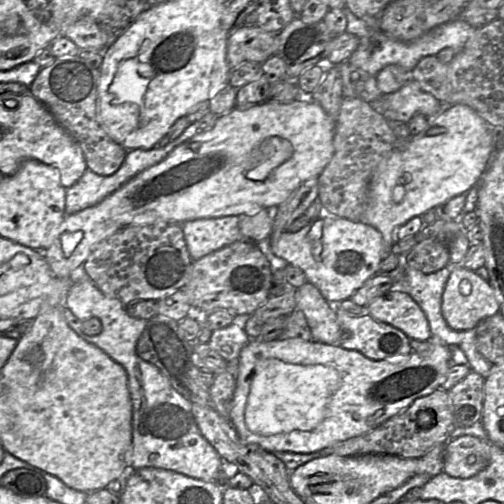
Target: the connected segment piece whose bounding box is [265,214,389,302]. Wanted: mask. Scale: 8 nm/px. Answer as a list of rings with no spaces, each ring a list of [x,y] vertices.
[[[321,215],[297,232],[286,231],[276,242],[266,242],[269,254],[298,266],[307,282],[314,284],[329,301],[350,299],[367,280],[378,274],[379,266],[389,250],[382,235],[373,226],[347,218]]]

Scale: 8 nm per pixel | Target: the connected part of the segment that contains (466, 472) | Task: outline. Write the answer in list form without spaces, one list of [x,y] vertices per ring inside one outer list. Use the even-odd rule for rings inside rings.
[[[472,435],[450,439],[445,444],[443,471],[462,479],[478,474],[488,465],[489,442]]]

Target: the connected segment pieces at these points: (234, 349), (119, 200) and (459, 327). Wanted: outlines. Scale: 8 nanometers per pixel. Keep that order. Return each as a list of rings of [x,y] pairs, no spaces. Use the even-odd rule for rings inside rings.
[[[231,323],[229,326],[214,330],[208,345],[227,362],[238,359],[242,348],[251,340],[244,329]]]
[[[304,95],[289,103],[266,101],[248,107],[236,106],[220,115],[213,128],[198,132],[162,161],[131,178],[100,203],[66,215],[48,247],[38,251],[45,257],[54,276],[72,280],[75,274],[82,271],[92,251],[126,226],[166,222],[182,225],[196,219],[242,216],[278,207],[306,181],[318,179],[326,168],[334,154],[335,128],[335,119],[317,102]],[[268,138],[275,147],[269,159],[260,150],[261,144]]]
[[[463,265],[452,268],[442,294],[442,316],[447,325],[456,331],[470,330],[477,327],[485,319],[500,312],[494,289],[491,284],[481,278],[475,271]]]

